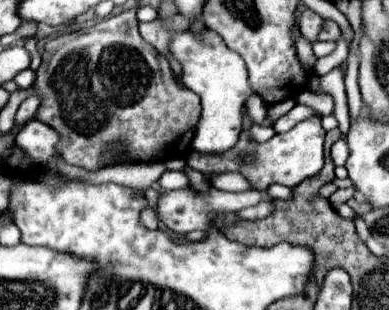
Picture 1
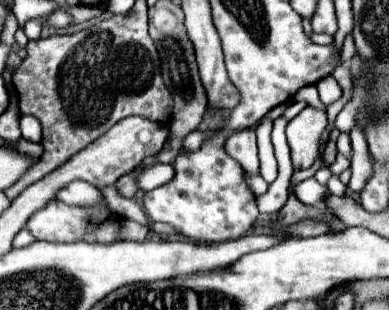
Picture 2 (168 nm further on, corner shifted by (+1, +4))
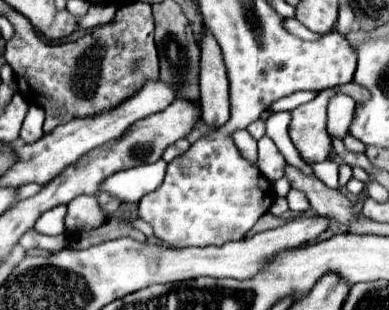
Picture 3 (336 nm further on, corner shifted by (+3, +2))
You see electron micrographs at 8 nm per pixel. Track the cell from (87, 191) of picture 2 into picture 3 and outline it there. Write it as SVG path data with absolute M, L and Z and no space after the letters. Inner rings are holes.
M77 196L73 202L67 204L67 216L65 226L69 234L79 234L91 228L99 228L103 220L107 220L107 214L101 210L97 196Z

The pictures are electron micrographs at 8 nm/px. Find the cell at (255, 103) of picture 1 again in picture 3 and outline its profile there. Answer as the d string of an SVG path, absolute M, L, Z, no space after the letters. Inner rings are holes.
M205 28L201 34L201 118L207 126L219 128L229 120L229 80L227 70L223 64L221 48L217 46L217 40L211 36L211 32Z

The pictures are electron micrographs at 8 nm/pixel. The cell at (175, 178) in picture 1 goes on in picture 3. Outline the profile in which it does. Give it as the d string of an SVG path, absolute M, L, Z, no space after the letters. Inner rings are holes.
M161 159L155 164L121 170L103 182L99 192L105 192L119 202L139 202L145 194L149 194L163 182L166 168L167 163Z

